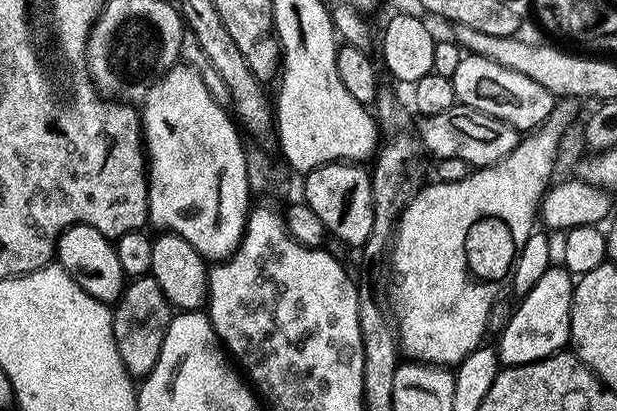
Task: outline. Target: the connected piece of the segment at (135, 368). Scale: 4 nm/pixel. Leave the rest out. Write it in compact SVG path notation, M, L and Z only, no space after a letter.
M151 275L134 277L124 287L118 300L113 304L113 334L117 342L117 350L121 354L121 362L132 378L148 376L161 354L161 346L165 342L167 327L173 315L173 307L166 294L157 286L157 278Z

